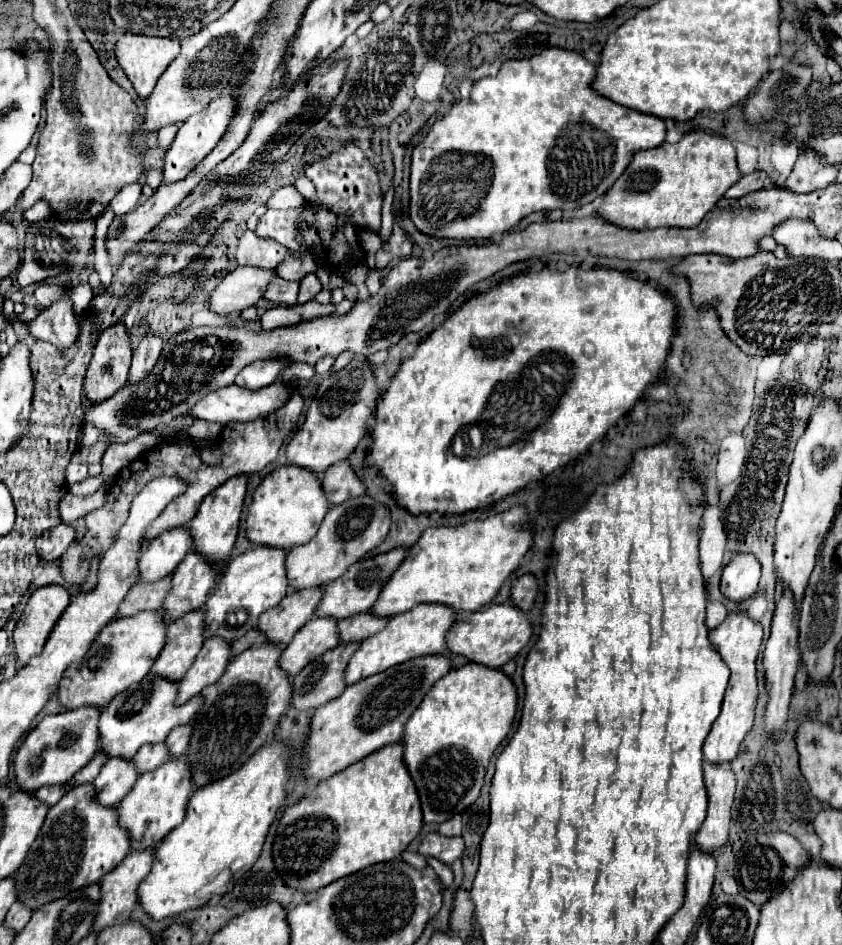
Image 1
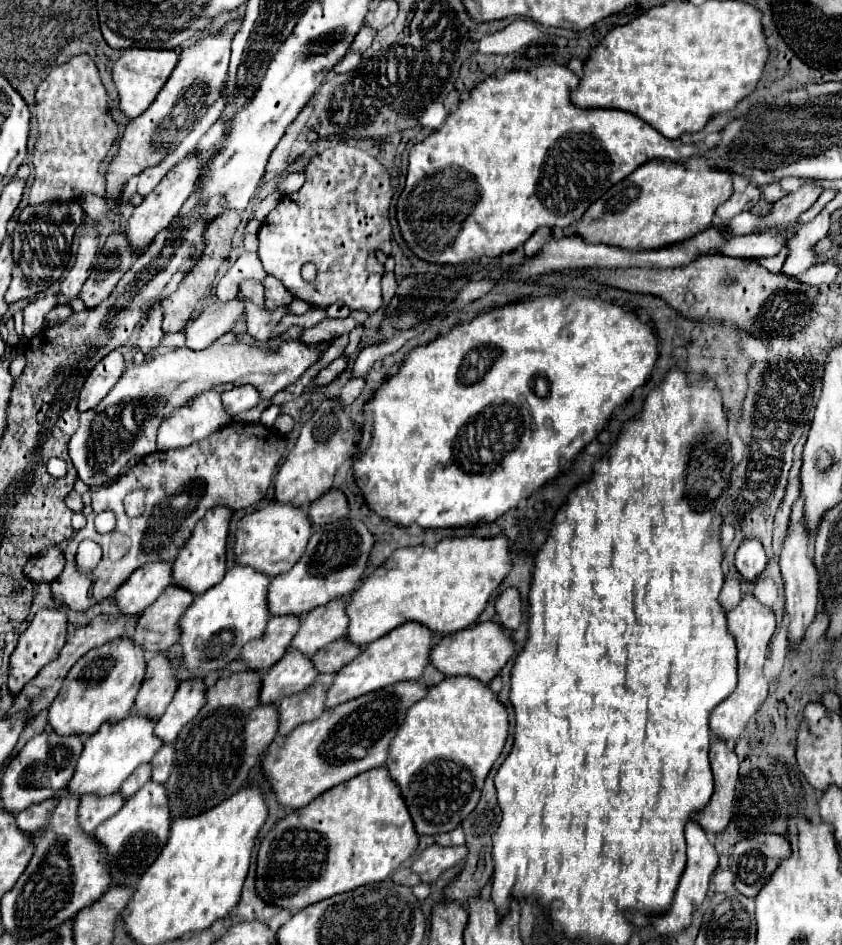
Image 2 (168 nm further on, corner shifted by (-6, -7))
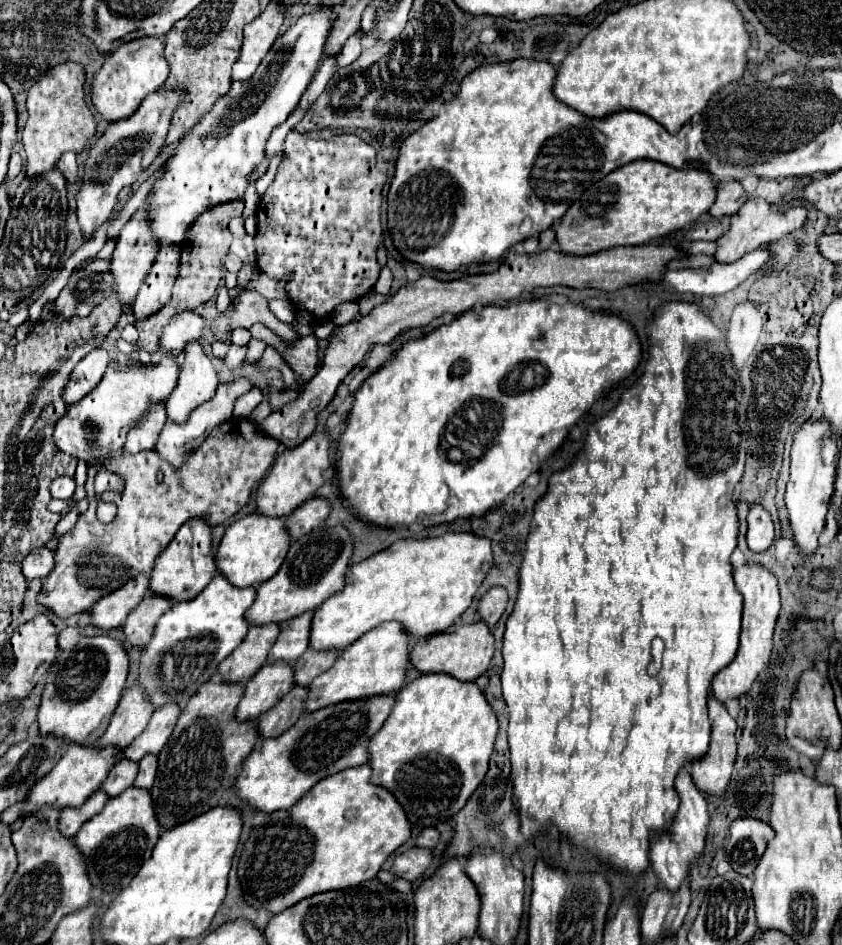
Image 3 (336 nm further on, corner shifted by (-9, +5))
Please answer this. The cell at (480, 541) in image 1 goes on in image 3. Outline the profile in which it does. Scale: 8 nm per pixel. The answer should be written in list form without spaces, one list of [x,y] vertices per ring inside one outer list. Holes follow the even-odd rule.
[[[445,533],[431,539],[399,539],[391,547],[355,563],[345,575],[345,587],[315,609],[309,647],[315,651],[345,649],[363,633],[385,621],[397,621],[419,639],[453,625],[473,603],[473,597],[493,567],[493,553],[485,537]]]

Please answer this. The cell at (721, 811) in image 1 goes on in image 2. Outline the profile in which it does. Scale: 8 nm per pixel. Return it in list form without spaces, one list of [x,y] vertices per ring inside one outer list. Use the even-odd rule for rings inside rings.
[[[712,737],[710,743],[710,765],[714,773],[714,795],[706,807],[706,811],[698,813],[694,819],[704,831],[708,833],[722,833],[726,831],[732,819],[732,805],[734,805],[734,791],[738,781],[738,757],[728,743]]]

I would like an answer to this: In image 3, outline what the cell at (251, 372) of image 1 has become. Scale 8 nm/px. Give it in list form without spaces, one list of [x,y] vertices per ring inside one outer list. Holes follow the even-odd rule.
[[[237,379],[237,381],[231,383],[231,385],[219,385],[217,395],[215,395],[211,401],[203,403],[201,407],[195,407],[195,411],[187,417],[185,423],[175,423],[173,419],[167,419],[167,423],[163,425],[163,429],[161,429],[161,433],[159,433],[157,445],[155,445],[157,455],[159,455],[163,461],[167,461],[167,463],[173,467],[173,471],[179,471],[179,469],[183,467],[185,459],[205,441],[205,437],[209,437],[209,433],[213,431],[213,427],[217,427],[219,423],[231,419],[231,415],[233,415],[233,401],[235,401],[239,395],[247,393],[249,389],[251,389],[251,383],[249,383],[247,379]]]

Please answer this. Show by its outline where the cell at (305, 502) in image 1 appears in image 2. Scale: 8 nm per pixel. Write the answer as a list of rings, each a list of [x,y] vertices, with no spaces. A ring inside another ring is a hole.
[[[270,499],[264,507],[254,509],[240,521],[234,547],[236,563],[250,565],[270,577],[282,571],[290,571],[290,567],[294,567],[294,563],[298,563],[302,553],[306,551],[312,531],[314,523],[310,523],[306,507],[296,507],[292,503],[278,503],[276,499]]]

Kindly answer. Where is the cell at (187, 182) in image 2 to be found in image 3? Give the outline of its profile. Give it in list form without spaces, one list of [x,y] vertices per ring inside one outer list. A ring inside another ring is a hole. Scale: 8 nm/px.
[[[137,211],[129,219],[129,223],[123,227],[123,231],[117,239],[115,251],[111,255],[111,267],[109,267],[109,273],[113,275],[113,291],[117,293],[123,307],[131,307],[135,303],[137,291],[149,273],[149,267],[155,259],[157,249],[159,249],[159,245],[153,247],[153,239],[149,239],[149,227],[145,227],[145,219],[141,219],[141,211]]]

